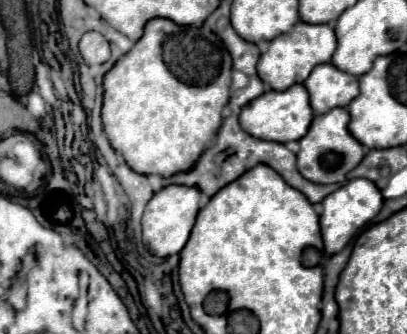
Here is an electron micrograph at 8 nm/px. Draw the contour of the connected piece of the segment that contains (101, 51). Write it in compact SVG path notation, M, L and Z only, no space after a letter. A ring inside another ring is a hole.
M88 31L80 39L80 53L82 53L86 65L100 65L110 59L110 45L100 33Z

